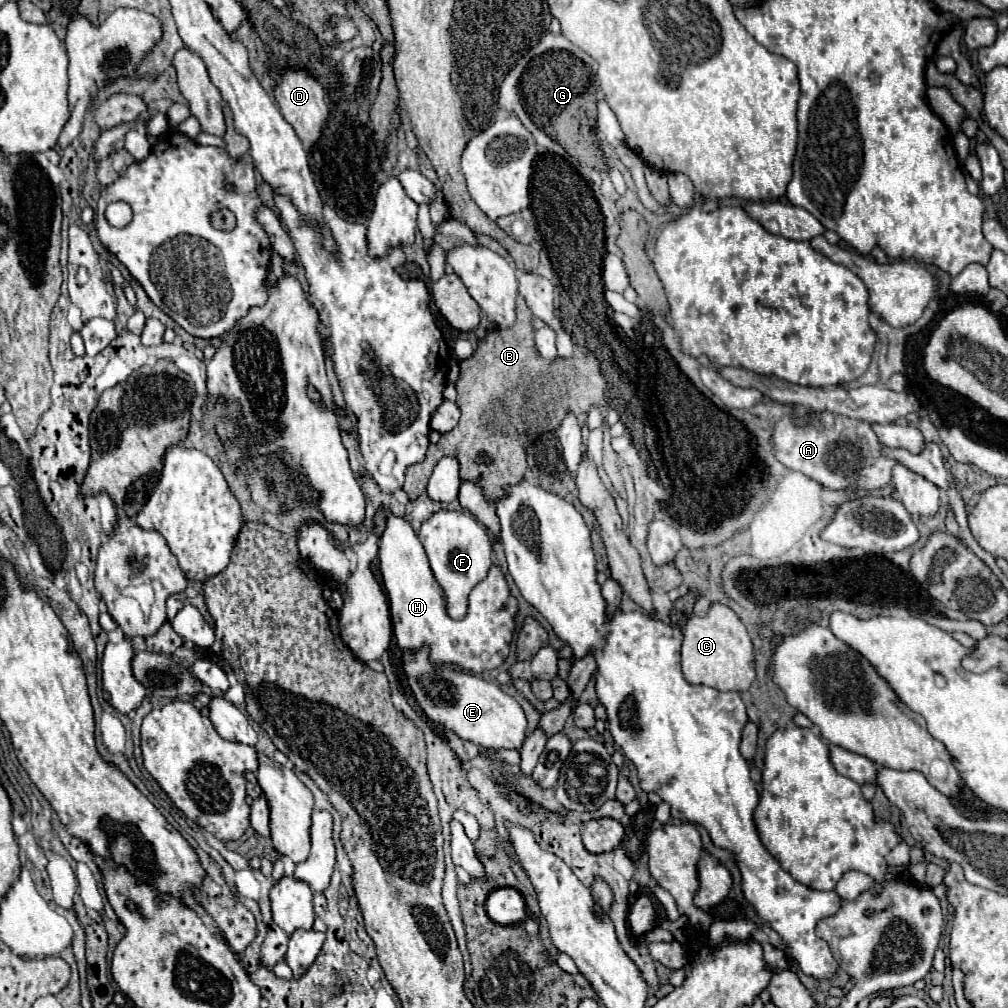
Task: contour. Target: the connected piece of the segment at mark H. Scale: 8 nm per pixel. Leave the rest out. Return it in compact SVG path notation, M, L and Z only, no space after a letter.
M388 513L386 529L380 535L378 559L384 587L390 599L394 635L402 649L418 649L422 645L430 645L430 659L434 663L456 665L470 673L494 669L508 657L518 601L510 595L504 575L496 565L490 569L488 577L470 593L466 617L454 621L446 613L444 591L434 579L426 559L426 549L418 541L406 517Z

